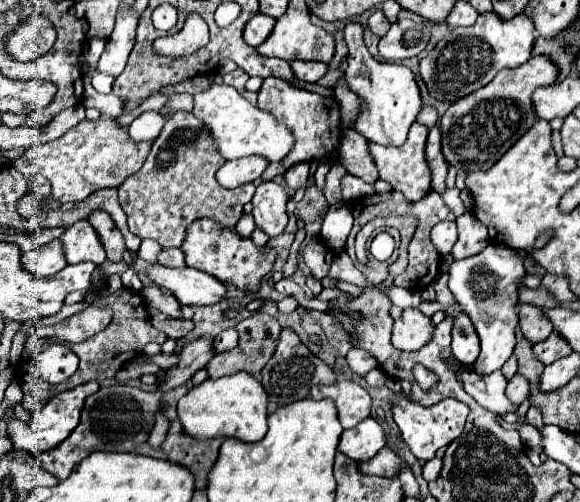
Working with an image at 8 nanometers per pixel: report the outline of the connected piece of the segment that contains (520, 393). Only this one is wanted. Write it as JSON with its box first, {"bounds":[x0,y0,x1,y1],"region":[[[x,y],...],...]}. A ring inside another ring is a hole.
{"bounds":[507,375,529,403],"region":[[[515,375],[507,385],[507,397],[511,397],[511,401],[515,403],[523,403],[527,395],[529,395],[529,381],[523,375]]]}

